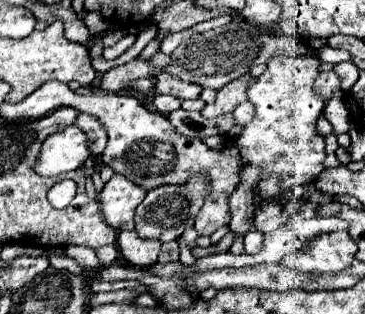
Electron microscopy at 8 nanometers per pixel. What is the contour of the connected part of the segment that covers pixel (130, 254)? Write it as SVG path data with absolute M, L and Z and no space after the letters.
M134 230L118 234L118 246L126 262L132 266L152 266L152 264L134 264L134 262L158 262L158 252L162 242L160 240L142 240Z

